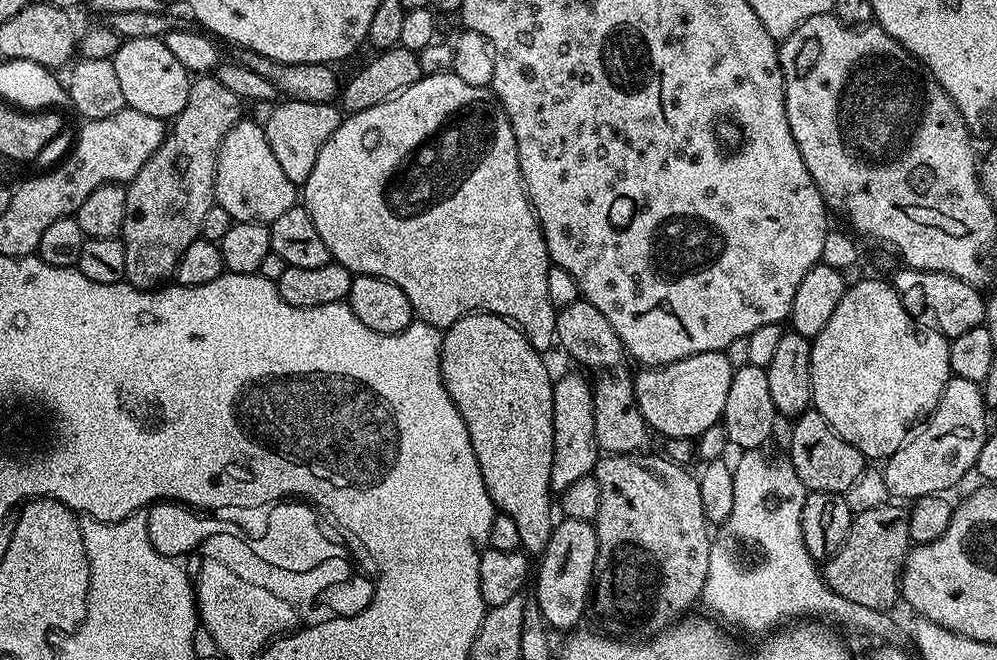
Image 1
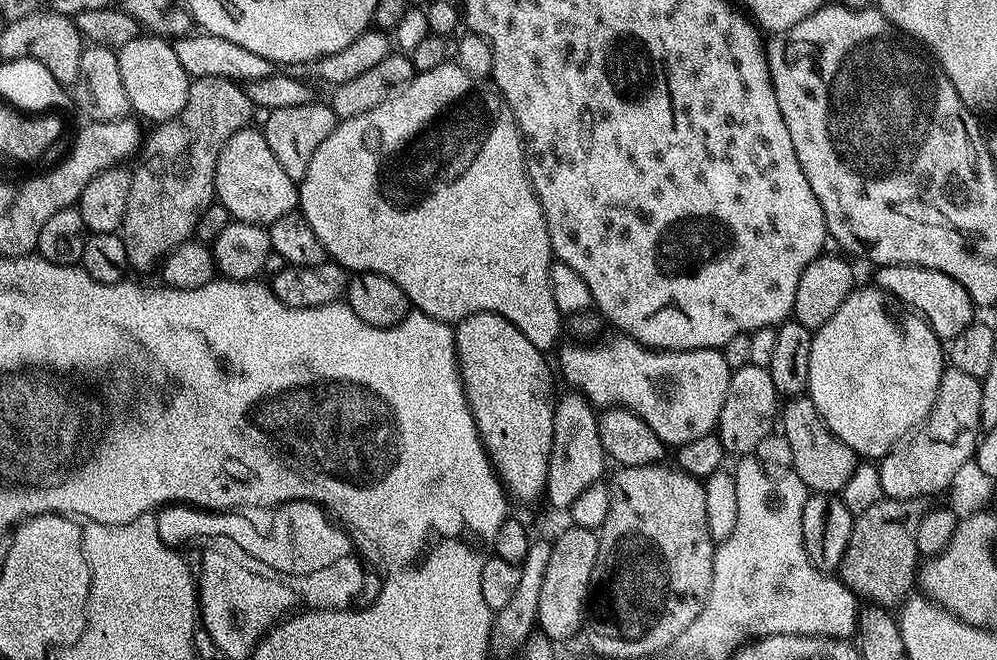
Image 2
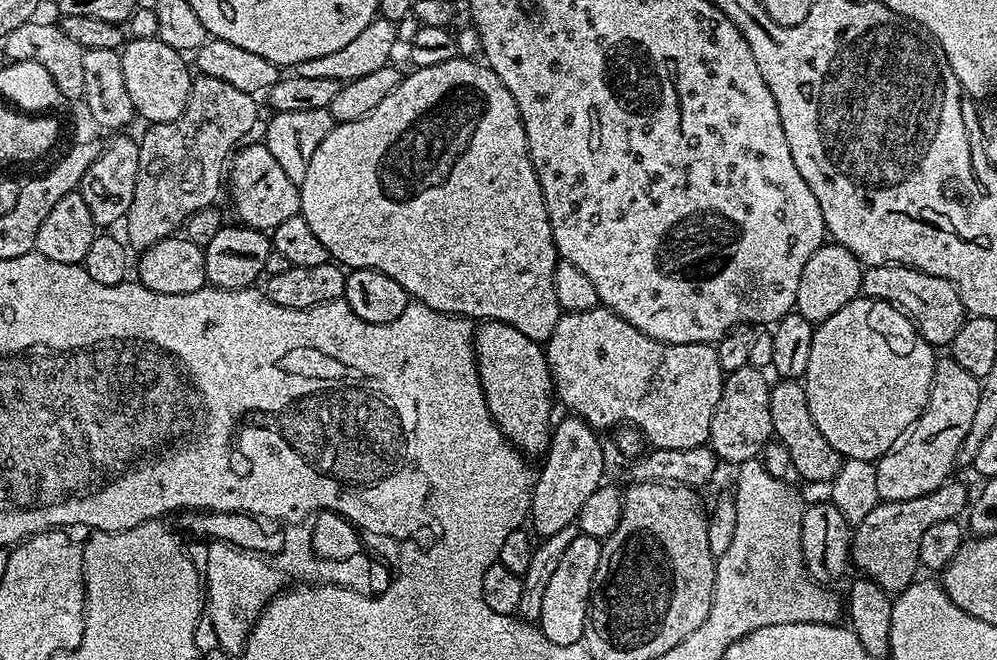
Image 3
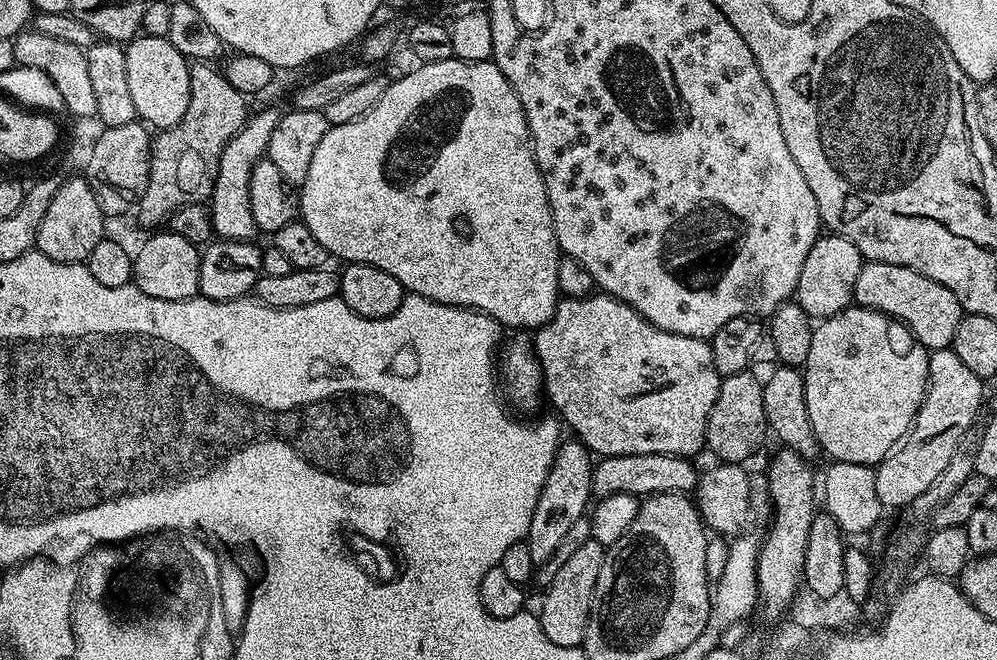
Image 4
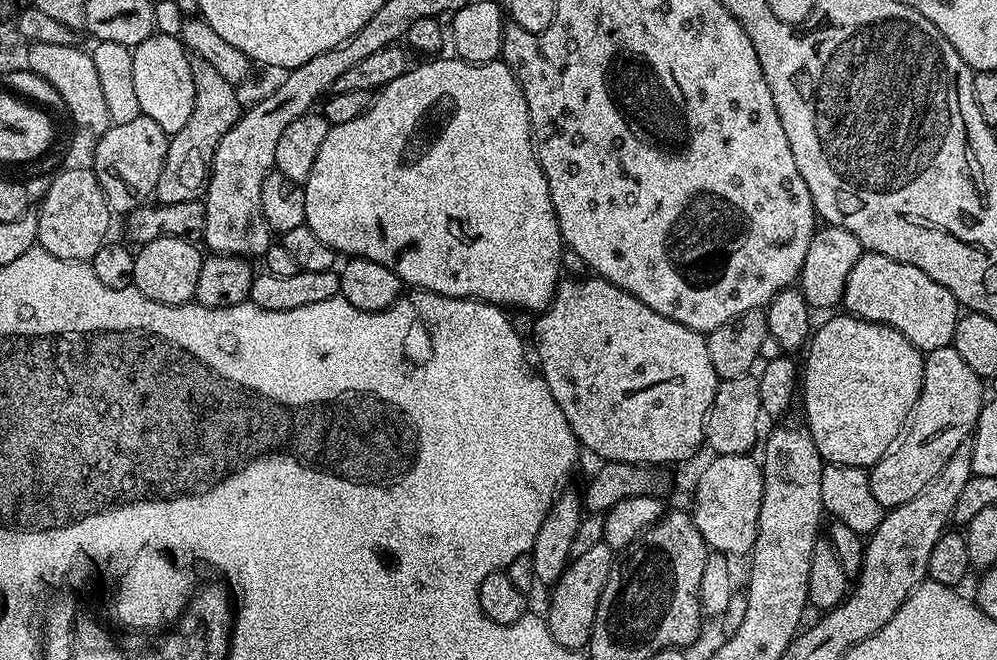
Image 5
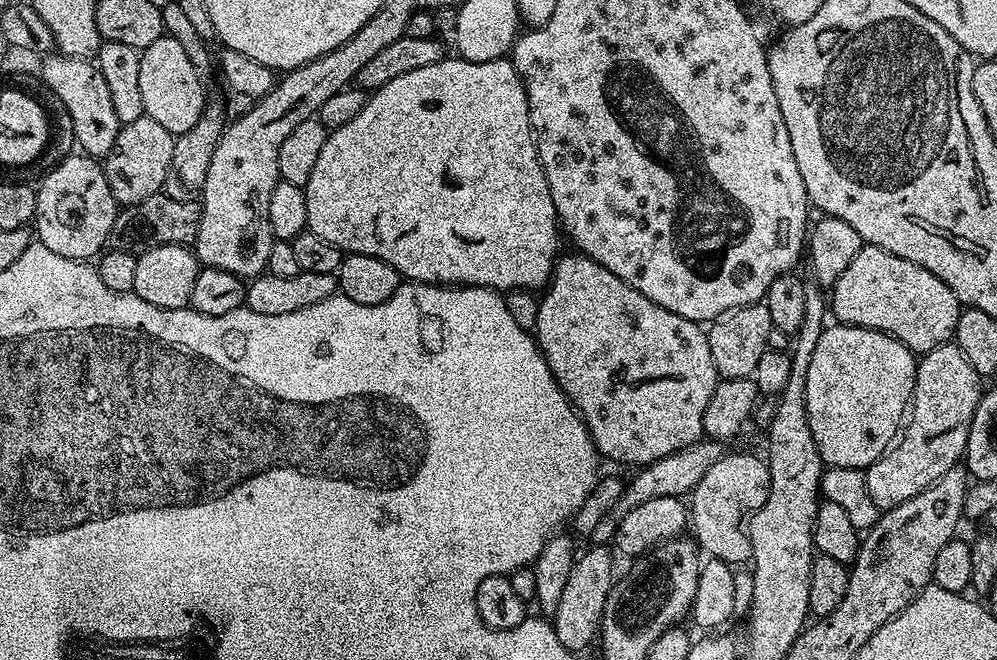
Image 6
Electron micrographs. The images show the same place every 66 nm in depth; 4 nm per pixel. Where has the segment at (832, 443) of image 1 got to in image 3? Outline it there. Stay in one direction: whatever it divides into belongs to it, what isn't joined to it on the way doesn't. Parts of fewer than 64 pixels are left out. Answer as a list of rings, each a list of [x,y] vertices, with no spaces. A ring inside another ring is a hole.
[[[777,379],[771,385],[770,422],[773,437],[784,447],[792,468],[804,480],[812,484],[831,485],[840,475],[842,457],[826,438],[822,438],[822,430],[814,426],[814,418],[810,418],[810,406],[806,402],[806,390],[800,380]],[[777,383],[777,384],[776,384]]]

